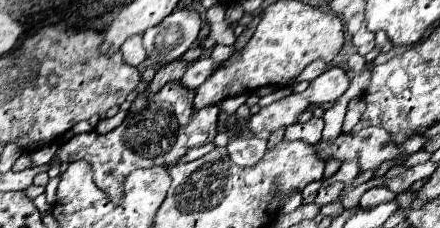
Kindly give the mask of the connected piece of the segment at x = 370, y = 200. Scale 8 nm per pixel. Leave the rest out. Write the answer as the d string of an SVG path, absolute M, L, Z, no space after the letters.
M376 186L376 188L370 188L368 192L364 192L364 196L360 198L360 208L374 208L374 206L394 200L394 198L396 198L396 194L390 188Z

